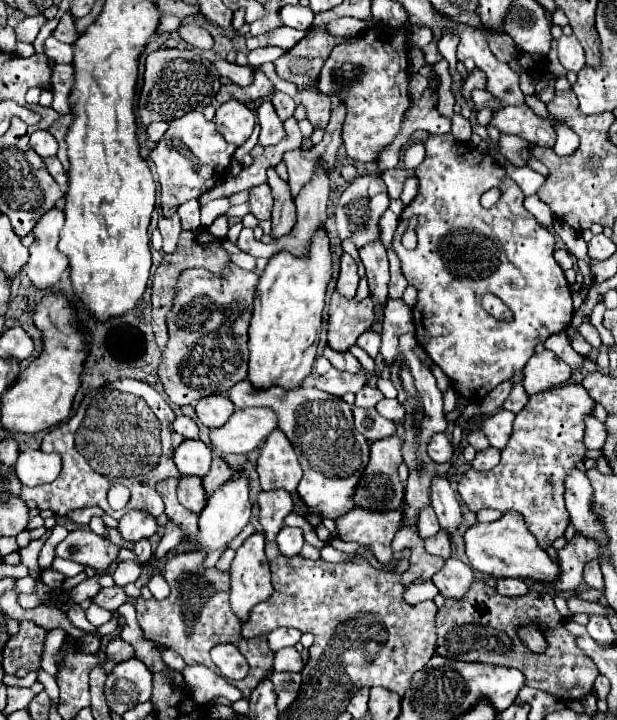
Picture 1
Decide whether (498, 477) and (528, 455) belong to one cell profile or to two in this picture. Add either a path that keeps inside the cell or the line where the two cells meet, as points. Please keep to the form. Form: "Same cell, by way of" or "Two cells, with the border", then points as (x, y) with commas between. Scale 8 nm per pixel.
Same cell, by way of (500, 478), (506, 473)

